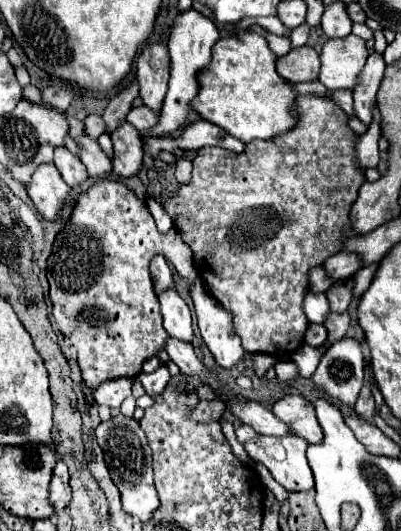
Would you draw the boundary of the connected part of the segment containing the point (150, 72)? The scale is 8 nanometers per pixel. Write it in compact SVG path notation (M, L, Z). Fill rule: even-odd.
M164 43L146 45L136 61L136 77L144 105L160 111L170 79L170 53Z

